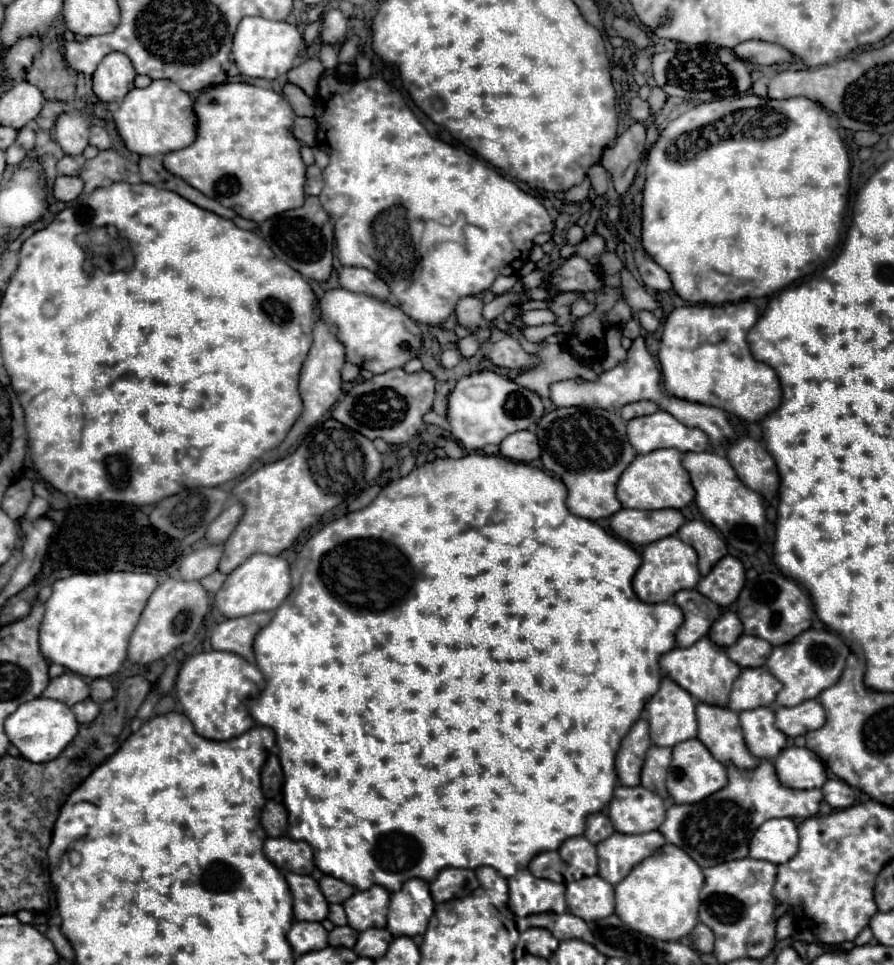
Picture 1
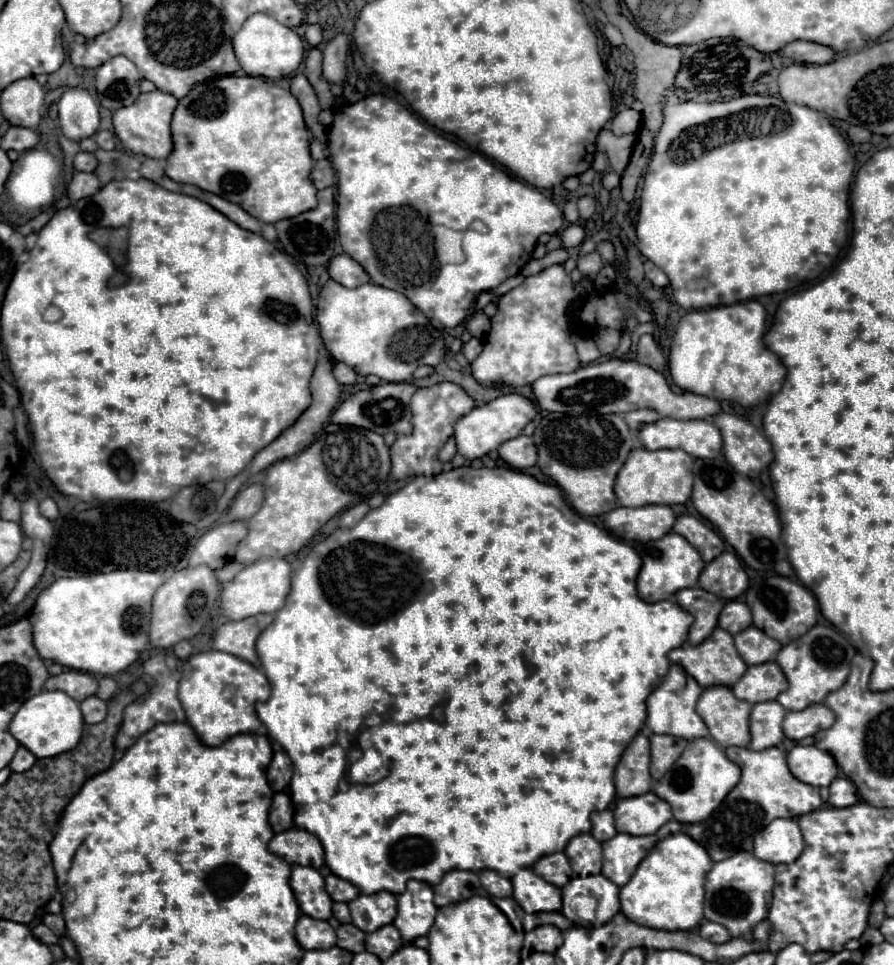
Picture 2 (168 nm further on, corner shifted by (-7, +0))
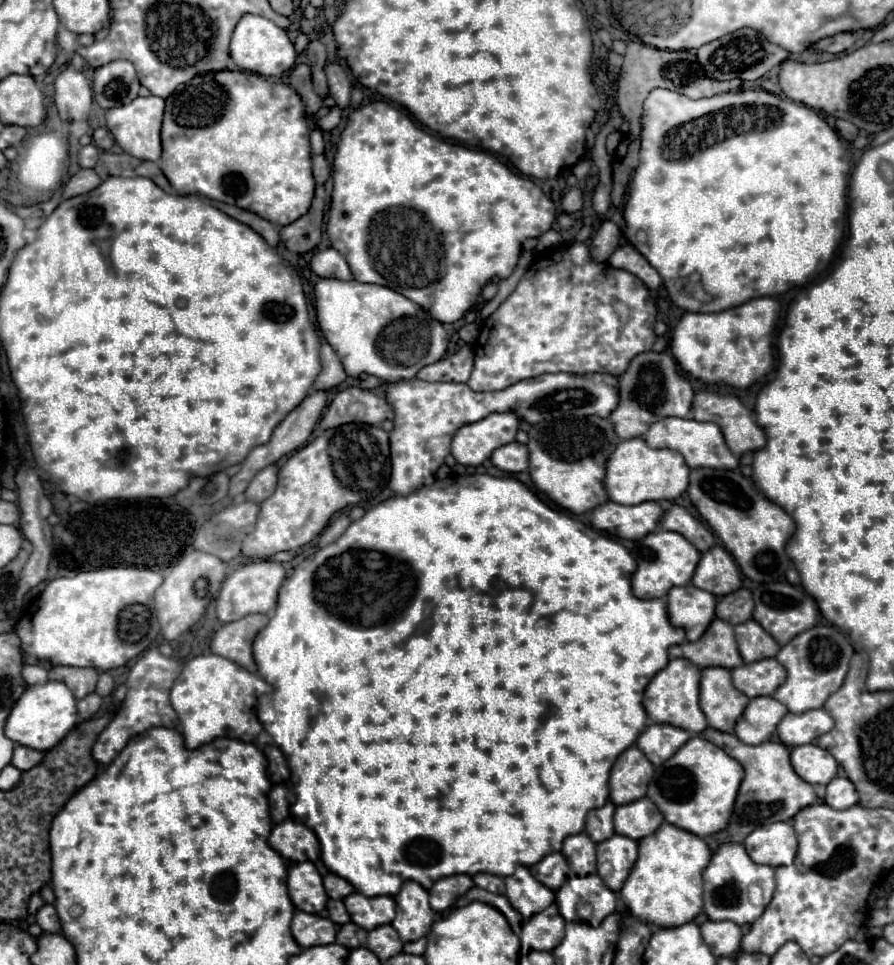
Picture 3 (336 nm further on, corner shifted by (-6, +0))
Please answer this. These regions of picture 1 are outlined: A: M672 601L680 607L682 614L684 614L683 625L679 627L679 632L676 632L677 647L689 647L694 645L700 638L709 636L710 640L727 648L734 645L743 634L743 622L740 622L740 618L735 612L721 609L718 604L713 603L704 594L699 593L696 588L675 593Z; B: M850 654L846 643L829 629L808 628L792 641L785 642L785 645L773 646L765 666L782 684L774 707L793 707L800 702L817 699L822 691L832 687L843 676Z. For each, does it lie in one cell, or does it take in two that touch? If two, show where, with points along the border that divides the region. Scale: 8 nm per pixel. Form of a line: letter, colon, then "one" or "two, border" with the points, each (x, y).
A: two, border (724, 609), (720, 616), (711, 624), (706, 633), (707, 635)
B: one

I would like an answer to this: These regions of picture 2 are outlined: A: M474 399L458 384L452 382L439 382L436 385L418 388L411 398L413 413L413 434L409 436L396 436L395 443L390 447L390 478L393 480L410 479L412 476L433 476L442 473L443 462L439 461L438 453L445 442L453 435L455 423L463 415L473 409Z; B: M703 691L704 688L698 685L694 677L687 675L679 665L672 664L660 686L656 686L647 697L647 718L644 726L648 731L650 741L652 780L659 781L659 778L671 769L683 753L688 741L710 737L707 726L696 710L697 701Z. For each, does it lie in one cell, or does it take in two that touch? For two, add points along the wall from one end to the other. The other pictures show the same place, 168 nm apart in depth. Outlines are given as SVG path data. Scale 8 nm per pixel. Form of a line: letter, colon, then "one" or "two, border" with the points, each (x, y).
A: one
B: two, border (648, 733), (671, 734), (682, 737), (687, 741)

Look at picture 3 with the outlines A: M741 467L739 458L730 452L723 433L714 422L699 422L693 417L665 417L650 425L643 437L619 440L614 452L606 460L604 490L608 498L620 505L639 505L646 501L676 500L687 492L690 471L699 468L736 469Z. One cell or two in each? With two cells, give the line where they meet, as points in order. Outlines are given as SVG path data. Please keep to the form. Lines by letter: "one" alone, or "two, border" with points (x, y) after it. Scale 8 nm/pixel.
A: two, border (643, 437), (643, 440), (649, 446), (676, 450), (690, 470)

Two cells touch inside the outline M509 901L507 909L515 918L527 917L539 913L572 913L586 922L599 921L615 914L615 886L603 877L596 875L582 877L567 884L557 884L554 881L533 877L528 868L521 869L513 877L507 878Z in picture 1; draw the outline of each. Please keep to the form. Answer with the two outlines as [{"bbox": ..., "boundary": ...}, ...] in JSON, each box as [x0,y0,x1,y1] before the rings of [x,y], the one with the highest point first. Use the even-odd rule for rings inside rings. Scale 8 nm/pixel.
[{"bbox":[507,868,565,918],"boundary":[[[528,868],[507,878],[509,901],[507,909],[515,918],[539,913],[564,914],[565,884],[533,877]]]},{"bbox":[565,875,615,922],"boundary":[[[596,875],[565,884],[567,912],[586,922],[615,914],[615,886]]]}]

